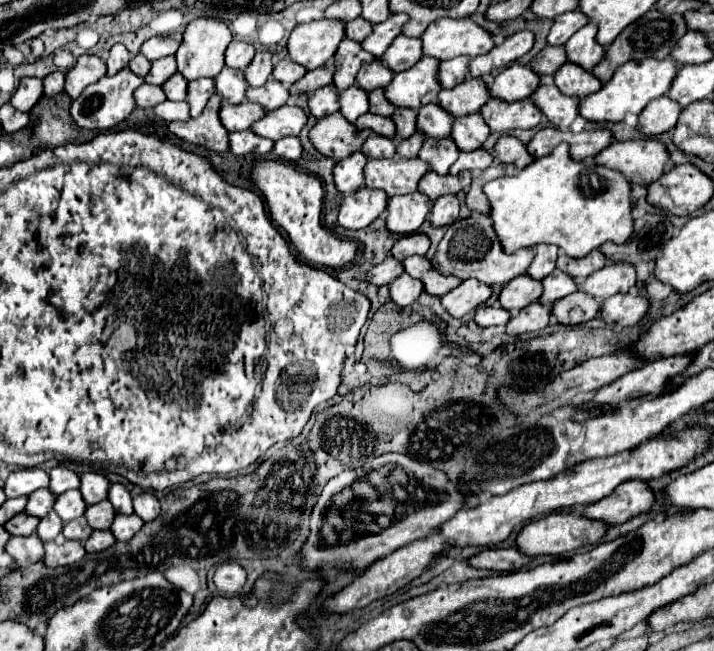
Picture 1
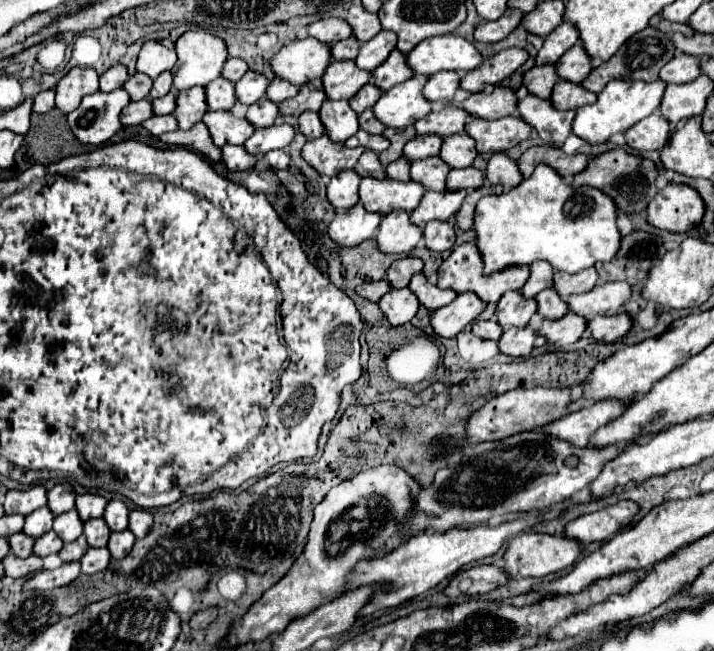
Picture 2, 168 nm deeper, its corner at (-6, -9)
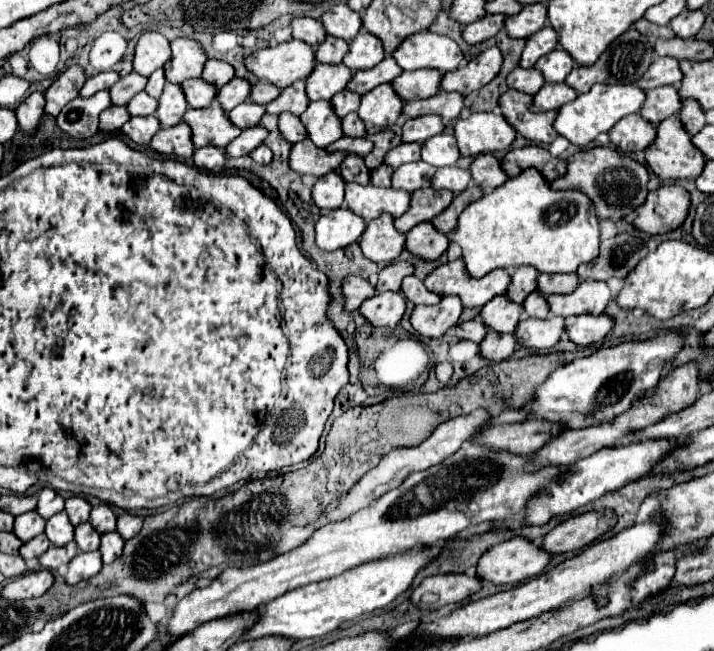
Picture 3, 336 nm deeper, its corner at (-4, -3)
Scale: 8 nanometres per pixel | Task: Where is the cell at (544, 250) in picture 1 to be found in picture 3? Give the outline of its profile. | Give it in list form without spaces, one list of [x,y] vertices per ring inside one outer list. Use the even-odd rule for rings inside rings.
[[[522,265],[520,269],[514,269],[510,275],[510,287],[506,289],[506,295],[514,303],[522,303],[528,293],[536,291],[536,269],[528,269],[528,265]]]

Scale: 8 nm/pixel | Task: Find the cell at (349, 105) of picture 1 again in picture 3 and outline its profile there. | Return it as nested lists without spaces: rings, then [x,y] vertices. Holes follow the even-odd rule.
[[[312,101],[306,113],[300,115],[300,121],[306,127],[310,141],[322,149],[342,137],[340,117],[332,113],[332,105],[328,105],[326,101]]]

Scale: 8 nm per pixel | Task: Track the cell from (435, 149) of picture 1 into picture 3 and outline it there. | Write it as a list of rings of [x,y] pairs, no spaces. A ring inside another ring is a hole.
[[[424,161],[402,165],[392,173],[392,189],[404,189],[408,193],[414,193],[422,187],[430,187],[434,173],[436,169],[432,169],[432,165]]]

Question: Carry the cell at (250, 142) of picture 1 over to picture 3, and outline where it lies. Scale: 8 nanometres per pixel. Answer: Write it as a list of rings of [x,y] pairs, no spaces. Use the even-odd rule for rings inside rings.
[[[212,145],[208,147],[200,147],[194,151],[192,155],[192,163],[194,167],[202,169],[202,171],[208,171],[208,173],[220,173],[224,163],[226,163],[226,157],[224,157],[224,149],[216,149]]]

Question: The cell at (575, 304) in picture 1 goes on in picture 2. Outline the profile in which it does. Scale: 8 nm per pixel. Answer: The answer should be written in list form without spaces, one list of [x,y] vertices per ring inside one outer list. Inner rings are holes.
[[[570,311],[560,319],[544,319],[538,333],[544,335],[550,343],[568,347],[582,337],[582,333],[586,331],[586,325],[588,325],[588,321],[582,315],[574,315]]]

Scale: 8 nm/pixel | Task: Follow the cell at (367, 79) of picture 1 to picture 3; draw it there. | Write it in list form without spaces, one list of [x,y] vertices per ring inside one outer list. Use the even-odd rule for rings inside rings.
[[[340,91],[330,99],[330,105],[338,117],[344,117],[344,115],[356,111],[356,105],[360,105],[360,95]]]

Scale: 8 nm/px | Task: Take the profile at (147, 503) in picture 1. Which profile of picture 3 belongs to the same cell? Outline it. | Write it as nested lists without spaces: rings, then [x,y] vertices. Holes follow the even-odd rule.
[[[124,513],[116,519],[116,531],[120,533],[120,537],[124,541],[132,539],[138,531],[140,531],[140,525],[142,525],[142,517],[138,515],[130,515],[130,513]]]

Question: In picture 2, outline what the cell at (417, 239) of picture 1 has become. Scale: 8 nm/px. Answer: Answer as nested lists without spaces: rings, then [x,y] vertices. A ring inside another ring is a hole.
[[[408,255],[408,257],[396,259],[396,261],[390,265],[386,279],[390,281],[392,287],[406,287],[406,285],[410,283],[410,277],[412,277],[414,273],[422,271],[422,267],[424,267],[422,259]]]

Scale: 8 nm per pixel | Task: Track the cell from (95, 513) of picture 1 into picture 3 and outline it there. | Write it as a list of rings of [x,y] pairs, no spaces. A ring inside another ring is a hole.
[[[88,521],[74,527],[74,541],[80,551],[96,551],[100,547],[100,535],[92,531],[92,525]]]

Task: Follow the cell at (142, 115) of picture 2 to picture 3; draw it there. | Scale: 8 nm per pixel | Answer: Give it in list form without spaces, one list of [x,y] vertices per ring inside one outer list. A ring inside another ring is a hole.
[[[108,107],[104,109],[104,113],[100,113],[100,131],[104,133],[112,133],[118,131],[124,121],[128,121],[130,115],[126,111],[126,107]]]

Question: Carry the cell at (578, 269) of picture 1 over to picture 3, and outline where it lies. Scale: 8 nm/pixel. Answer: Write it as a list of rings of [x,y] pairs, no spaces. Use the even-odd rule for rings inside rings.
[[[542,273],[538,275],[538,291],[542,295],[552,295],[552,293],[572,293],[572,289],[576,289],[576,285],[580,283],[580,279],[576,277],[576,273],[568,273],[568,275],[548,275]]]

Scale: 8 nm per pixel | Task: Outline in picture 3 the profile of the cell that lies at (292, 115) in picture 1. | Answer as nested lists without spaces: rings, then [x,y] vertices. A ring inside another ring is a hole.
[[[252,127],[252,129],[244,129],[236,139],[232,139],[224,153],[228,157],[242,157],[242,155],[248,155],[252,149],[256,149],[258,145],[262,145],[262,141],[266,139],[268,131],[262,129],[262,127]]]

